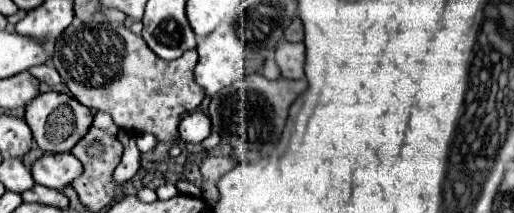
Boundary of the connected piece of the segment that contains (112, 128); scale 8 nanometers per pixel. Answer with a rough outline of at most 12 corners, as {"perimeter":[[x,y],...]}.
{"perimeter":[[101,110],[93,112],[93,126],[117,136],[119,128],[111,116]]}

